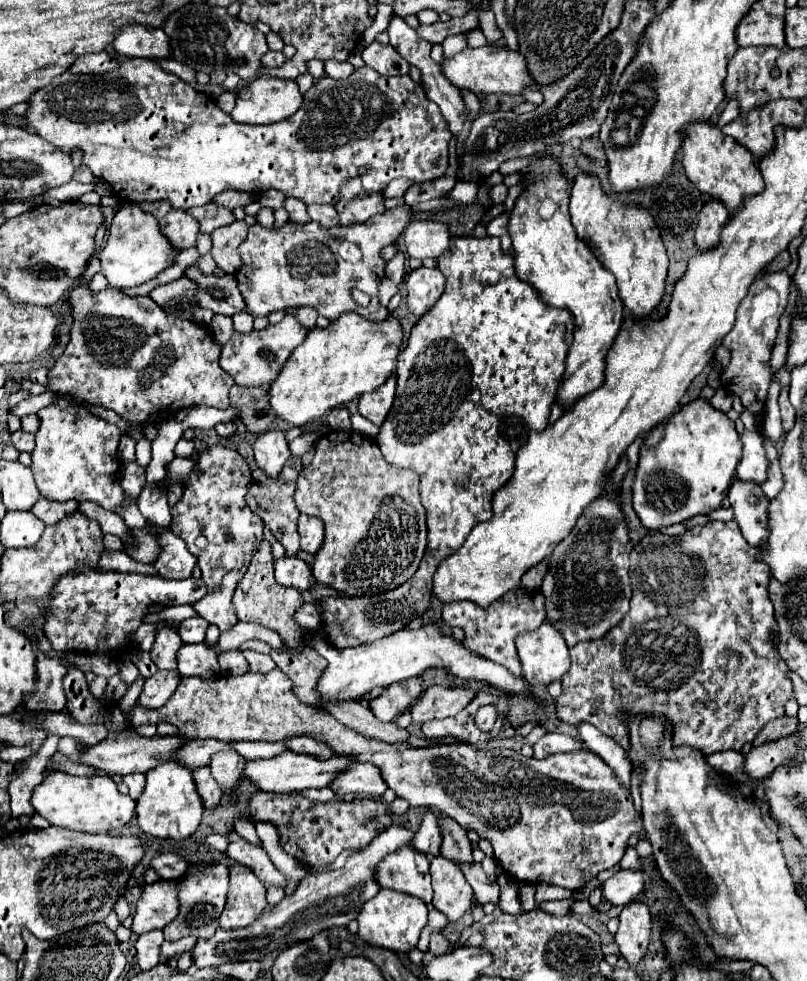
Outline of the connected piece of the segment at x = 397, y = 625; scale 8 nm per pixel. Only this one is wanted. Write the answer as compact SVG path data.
M452 237L450 241L450 249L448 255L442 253L438 257L438 269L444 273L446 277L446 291L442 293L442 297L434 303L434 307L424 313L420 317L420 321L414 325L412 335L408 339L408 347L402 351L400 359L398 359L398 367L396 367L396 379L398 379L398 389L396 389L396 399L394 405L390 409L390 415L386 417L384 425L380 427L380 435L376 437L376 443L384 455L384 459L392 465L398 467L408 467L418 471L420 475L420 493L422 493L422 505L426 507L426 515L428 515L428 547L426 547L426 555L418 567L418 571L414 573L412 579L408 579L404 585L386 591L382 595L368 595L368 597L324 597L324 599L316 599L314 603L320 605L322 613L320 613L320 627L326 633L326 639L330 639L328 643L332 643L338 649L344 647L358 647L376 639L382 639L382 635L390 635L396 633L400 629L404 629L412 619L424 615L430 607L430 599L432 599L432 575L436 571L436 567L442 563L442 559L446 559L448 555L452 555L466 539L466 535L470 533L470 529L482 521L488 521L492 517L492 495L512 477L514 473L514 459L516 459L516 451L520 447L524 447L522 443L528 441L530 431L542 431L548 427L548 417L550 417L550 407L556 399L556 391L564 373L564 361L566 361L566 353L570 347L570 339L572 339L572 331L574 331L574 321L572 315L566 309L556 309L550 307L546 303L542 303L540 295L536 295L536 291L520 281L514 273L514 257L504 255L500 249L498 239L476 239L476 237Z

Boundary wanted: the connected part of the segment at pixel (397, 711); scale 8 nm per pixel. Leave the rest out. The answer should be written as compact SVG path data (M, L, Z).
M420 677L406 679L406 683L390 685L384 689L382 695L370 699L370 711L384 723L394 721L398 715L402 715L412 707L412 703L420 697L420 693L422 693Z

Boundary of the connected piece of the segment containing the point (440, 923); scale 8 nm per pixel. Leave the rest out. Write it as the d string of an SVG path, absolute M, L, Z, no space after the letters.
M430 911L430 915L428 915L428 925L422 929L422 935L420 935L420 941L418 941L418 945L416 945L416 949L420 949L422 953L428 949L428 941L430 941L430 935L434 933L434 931L442 931L444 927L448 925L448 921L446 921L446 917L442 917L442 913L440 911Z

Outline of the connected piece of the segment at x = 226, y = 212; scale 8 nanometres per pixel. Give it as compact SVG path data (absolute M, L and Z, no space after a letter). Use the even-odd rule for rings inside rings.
M206 203L202 207L194 207L194 209L188 209L186 213L190 213L198 223L200 223L200 231L202 233L212 233L214 229L218 227L224 227L224 225L230 225L234 221L234 215L230 209L226 207L216 207L216 203Z

